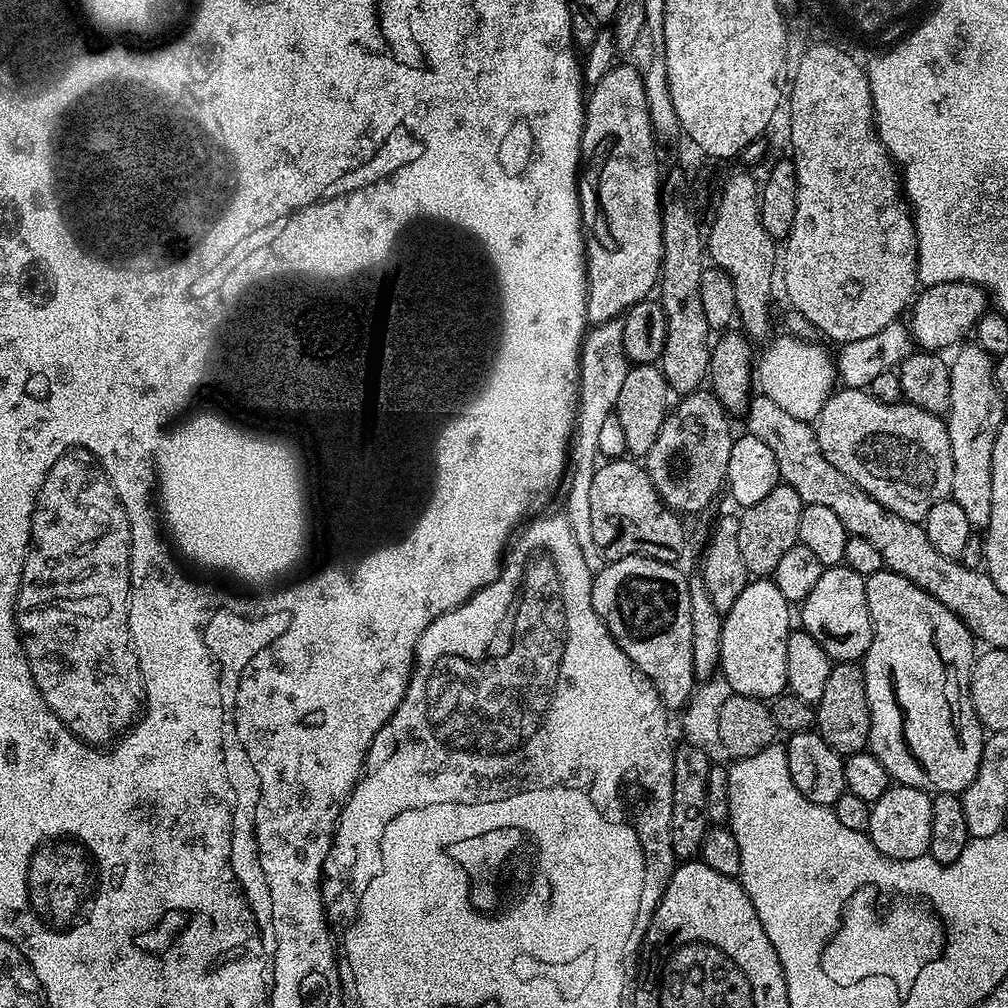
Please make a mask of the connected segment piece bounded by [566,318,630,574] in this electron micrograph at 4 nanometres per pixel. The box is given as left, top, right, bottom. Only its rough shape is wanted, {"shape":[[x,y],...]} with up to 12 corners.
{"shape":[[624,322],[595,325],[580,345],[566,515],[595,574],[590,526],[598,434],[630,361]]}

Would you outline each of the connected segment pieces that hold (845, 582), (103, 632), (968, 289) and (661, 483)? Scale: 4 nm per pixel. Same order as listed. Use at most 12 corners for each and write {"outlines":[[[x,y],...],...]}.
{"outlines":[[[825,567],[798,620],[833,662],[860,662],[872,619],[865,577]],[[95,463],[40,481],[16,611],[93,746],[140,719],[128,515]],[[974,283],[927,285],[910,308],[923,351],[965,341],[989,309]],[[711,390],[689,392],[646,457],[665,506],[722,492],[734,431]]]}

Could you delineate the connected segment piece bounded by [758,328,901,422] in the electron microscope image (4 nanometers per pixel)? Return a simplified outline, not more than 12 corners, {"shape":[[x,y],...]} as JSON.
{"shape":[[889,329],[839,349],[796,336],[758,360],[758,388],[799,420],[815,421],[836,384],[868,389],[900,340]]}

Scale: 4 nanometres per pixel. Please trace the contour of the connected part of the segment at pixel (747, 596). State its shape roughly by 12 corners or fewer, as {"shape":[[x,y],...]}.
{"shape":[[775,579],[723,613],[718,668],[735,695],[788,687],[794,624]]}

